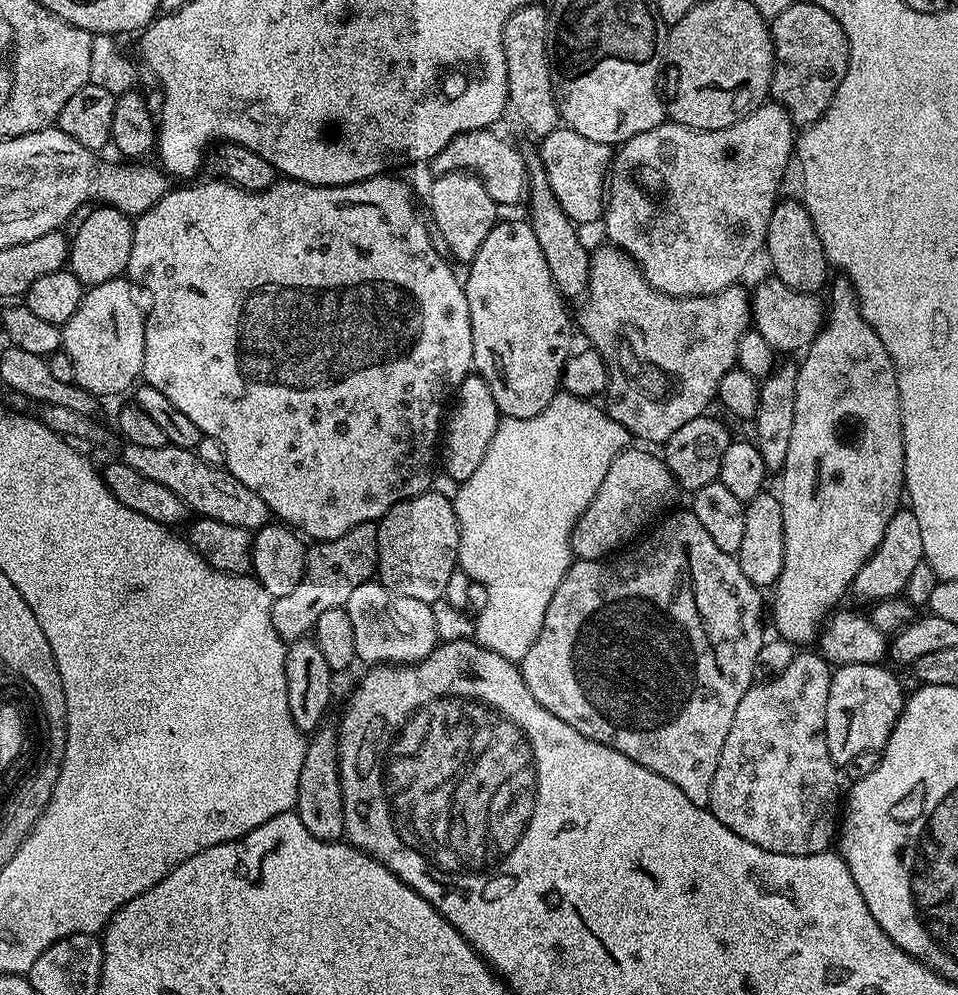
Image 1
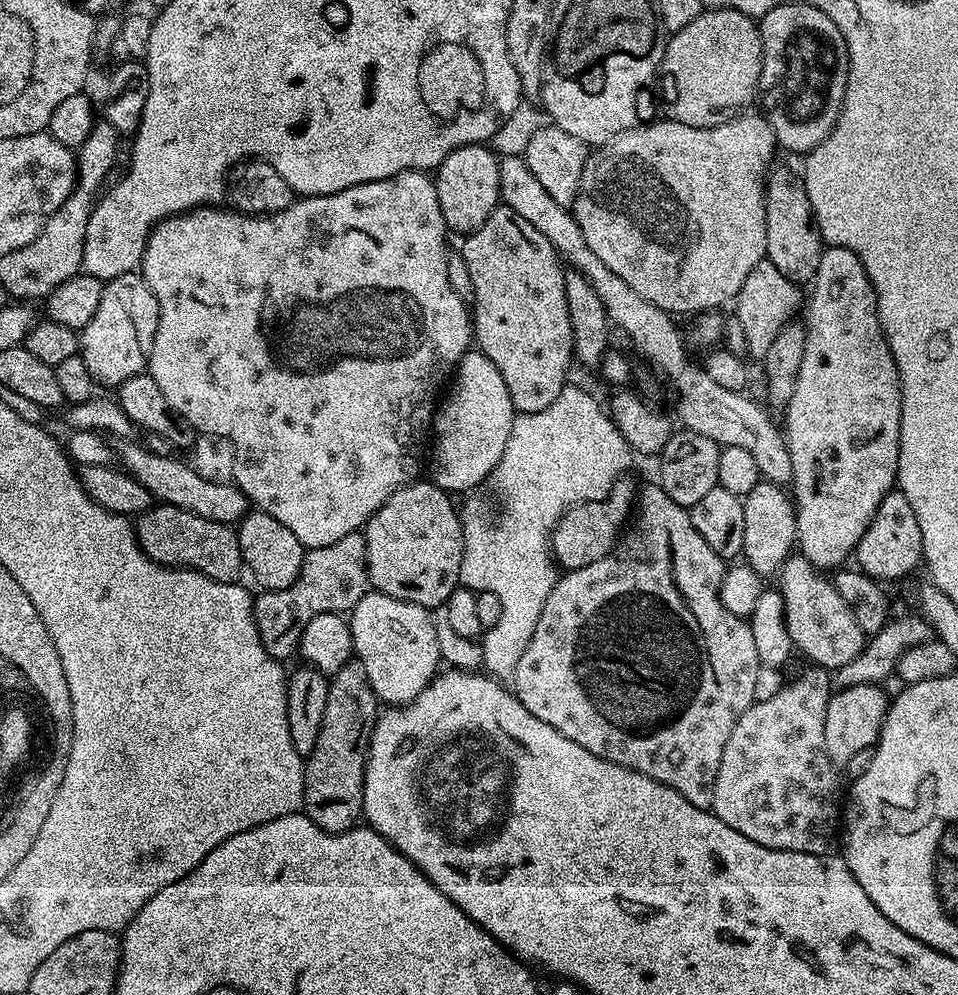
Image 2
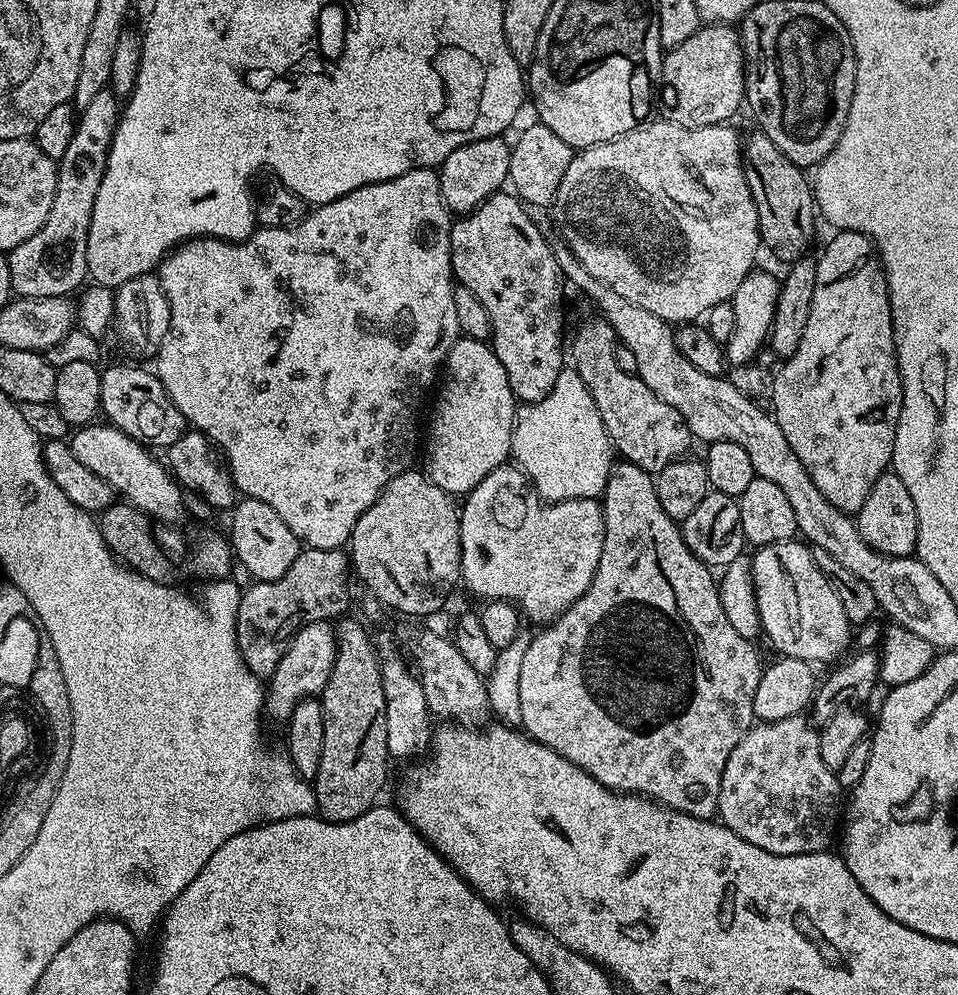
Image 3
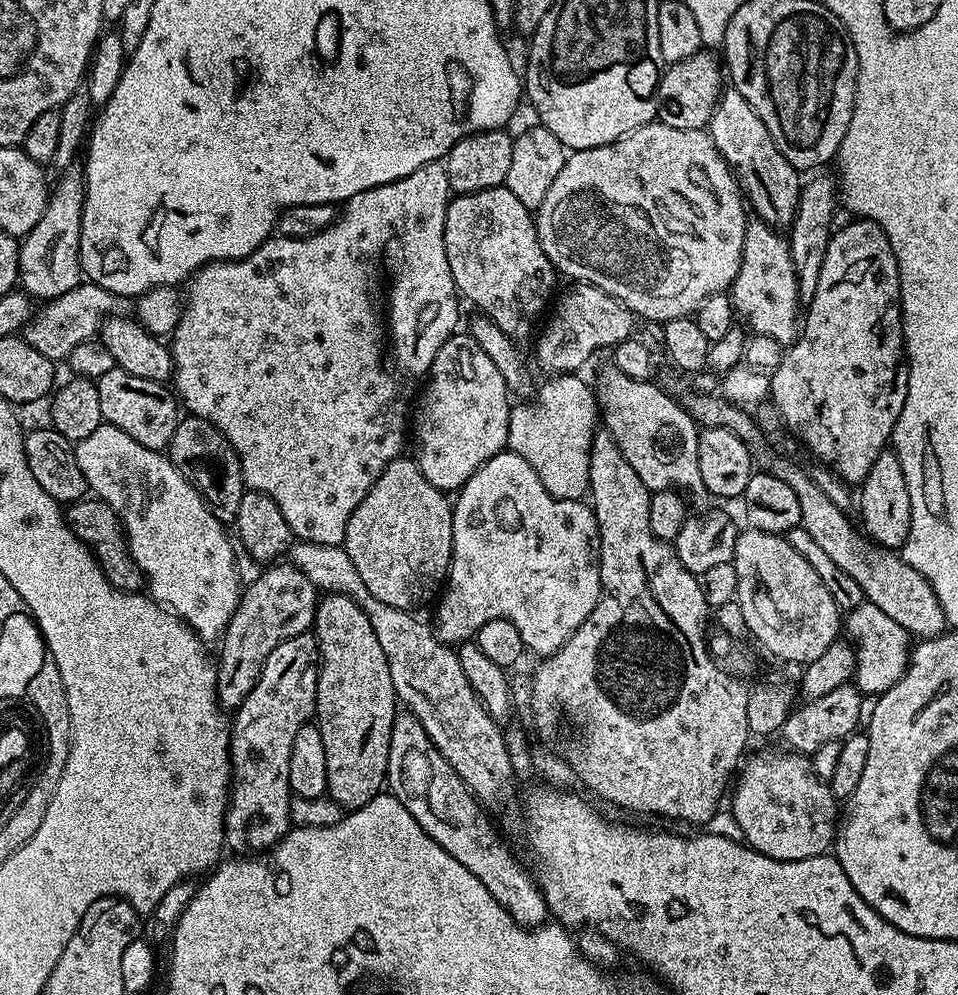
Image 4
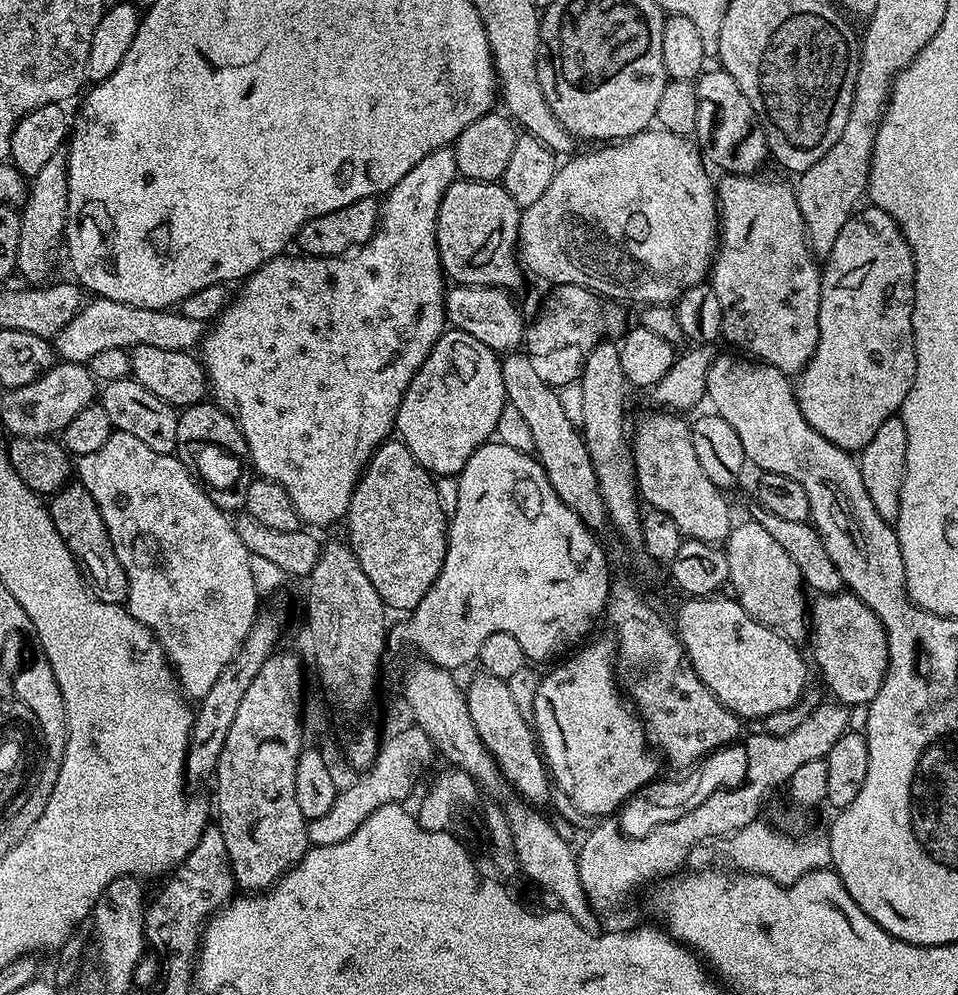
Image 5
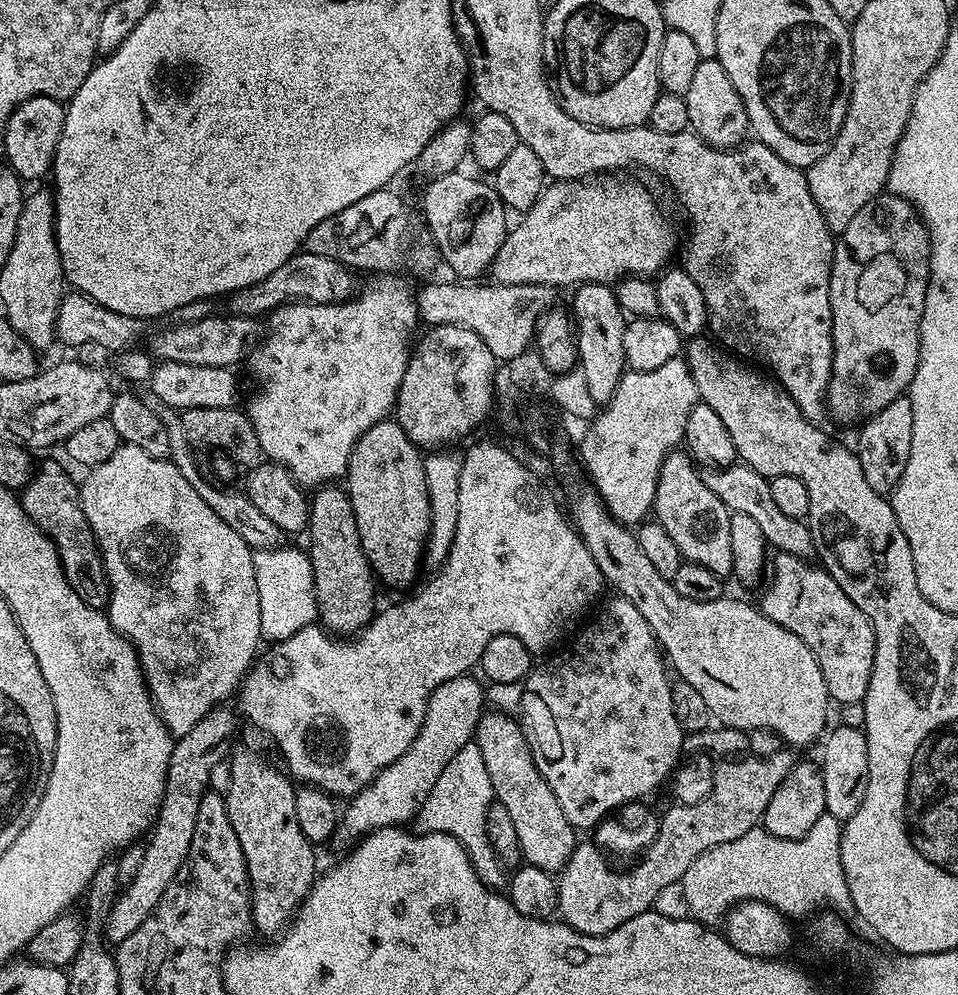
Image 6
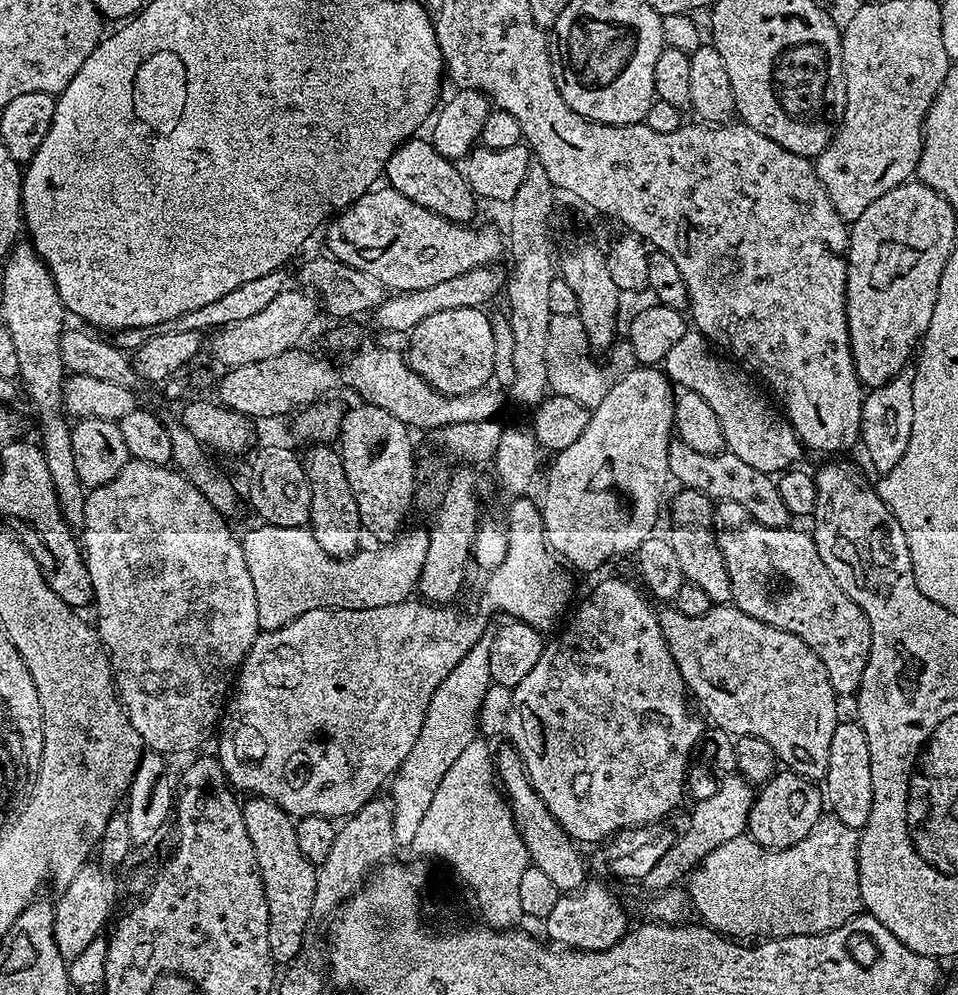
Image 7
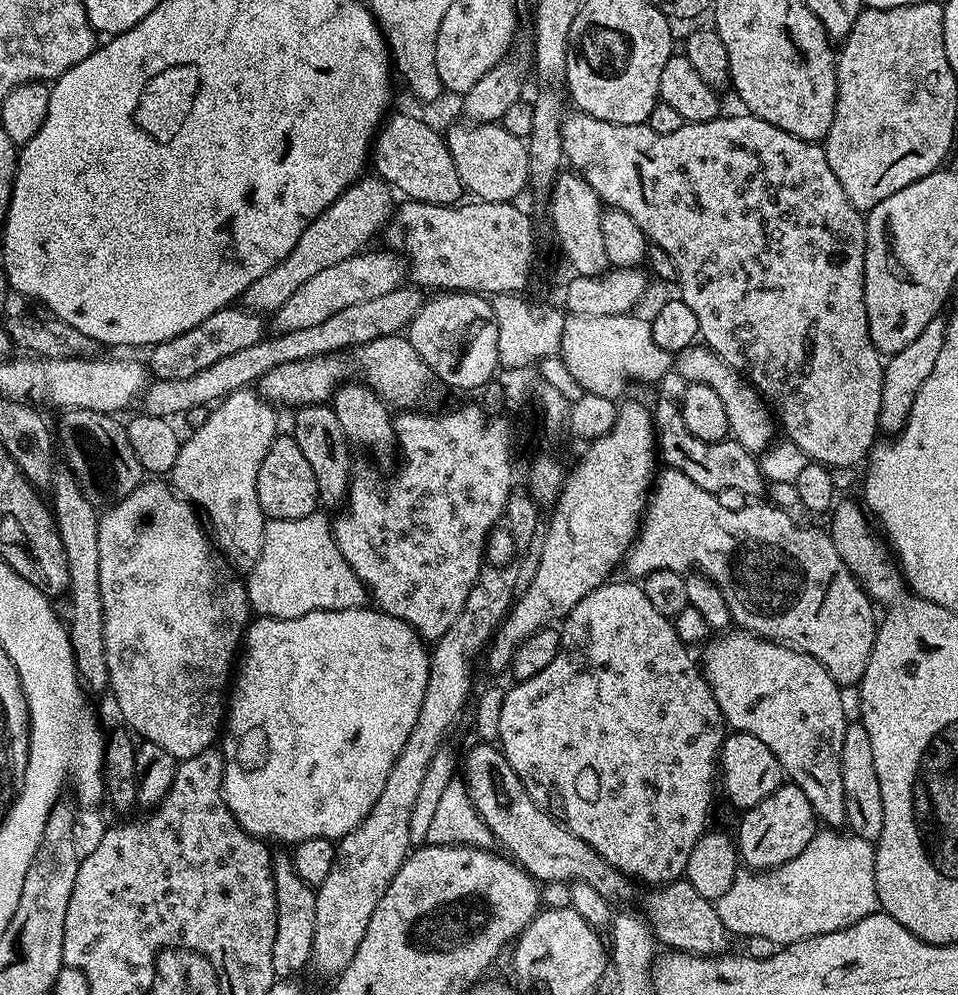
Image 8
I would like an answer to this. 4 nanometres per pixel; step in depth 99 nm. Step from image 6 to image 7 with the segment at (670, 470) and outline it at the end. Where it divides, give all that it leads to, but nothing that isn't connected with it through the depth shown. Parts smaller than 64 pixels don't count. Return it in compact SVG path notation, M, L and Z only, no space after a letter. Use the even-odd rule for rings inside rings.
M681 487L679 491L680 493L670 500L672 520L676 523L670 533L670 539L674 546L674 554L678 554L678 563L682 566L685 581L701 587L712 600L713 605L731 604L730 574L726 570L724 555L718 543L718 532L712 529L714 501L693 488Z

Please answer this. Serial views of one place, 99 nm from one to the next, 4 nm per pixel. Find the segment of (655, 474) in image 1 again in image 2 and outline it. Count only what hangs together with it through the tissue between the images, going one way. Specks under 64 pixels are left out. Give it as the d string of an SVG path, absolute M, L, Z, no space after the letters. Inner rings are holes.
M627 479L616 480L605 500L588 500L568 509L556 524L552 532L552 555L561 569L590 566L590 562L598 562L612 551L634 508L634 488L632 492L632 484Z

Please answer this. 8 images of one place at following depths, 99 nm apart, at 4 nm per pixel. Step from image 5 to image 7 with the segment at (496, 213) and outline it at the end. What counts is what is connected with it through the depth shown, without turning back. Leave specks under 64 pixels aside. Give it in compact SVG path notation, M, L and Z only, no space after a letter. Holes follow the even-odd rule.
M420 139L407 140L406 143L394 150L394 154L384 167L387 187L398 190L398 194L406 194L406 198L410 198L410 202L414 202L418 206L426 206L426 210L430 210L447 220L453 220L455 224L468 224L471 221L472 211L475 210L476 204L478 205L478 200L468 186L465 173L461 169L459 172L456 169L459 167L453 161L447 160L444 156L438 154L431 142L427 139Z

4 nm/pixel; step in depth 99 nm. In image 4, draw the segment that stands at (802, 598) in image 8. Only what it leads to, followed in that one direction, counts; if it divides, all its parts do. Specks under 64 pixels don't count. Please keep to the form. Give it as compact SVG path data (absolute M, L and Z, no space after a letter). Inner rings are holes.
M863 603L847 613L842 624L843 631L853 648L856 649L856 673L854 683L861 693L868 698L878 698L890 686L894 686L902 678L908 668L908 657L912 655L914 647L908 631L890 614L878 610L878 606ZM872 696L872 697L871 697Z

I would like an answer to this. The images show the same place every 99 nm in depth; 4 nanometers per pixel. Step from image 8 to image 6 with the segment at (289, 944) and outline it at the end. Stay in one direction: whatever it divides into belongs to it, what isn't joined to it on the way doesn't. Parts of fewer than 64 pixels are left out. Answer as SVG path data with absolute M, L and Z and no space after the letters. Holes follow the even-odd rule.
M238 752L230 760L232 769L229 770L228 776L232 781L229 782L228 792L225 791L223 797L226 810L230 814L230 826L234 826L234 834L238 834L238 842L246 858L252 887L252 923L255 931L260 931L262 935L268 936L267 938L276 938L296 919L296 911L307 898L312 883L317 878L317 849L306 838L306 834L302 834L302 826L298 826L298 818L294 814L297 785L279 767L276 769L274 765L267 764L258 753Z

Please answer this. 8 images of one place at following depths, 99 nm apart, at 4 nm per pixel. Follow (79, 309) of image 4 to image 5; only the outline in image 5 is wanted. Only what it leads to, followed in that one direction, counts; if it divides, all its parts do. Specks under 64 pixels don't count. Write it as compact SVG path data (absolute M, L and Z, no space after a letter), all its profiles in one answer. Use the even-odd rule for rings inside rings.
M92 298L54 337L54 352L61 361L87 365L88 360L94 358L94 354L115 348L131 350L142 346L158 346L161 350L192 352L195 344L197 347L205 335L205 321L186 318L179 310L143 308L113 300Z

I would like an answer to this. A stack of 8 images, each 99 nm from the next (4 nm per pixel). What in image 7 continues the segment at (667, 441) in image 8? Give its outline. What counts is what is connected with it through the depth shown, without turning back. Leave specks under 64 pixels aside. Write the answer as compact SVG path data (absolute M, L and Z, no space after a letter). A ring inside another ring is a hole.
M673 439L668 448L668 474L677 485L693 488L709 496L714 502L729 500L746 506L749 517L755 523L771 528L787 528L793 523L794 517L786 510L786 502L782 502L782 494L778 492L776 480L762 470L754 470L747 462L742 462L738 454L727 450L718 454L702 454L686 442Z

